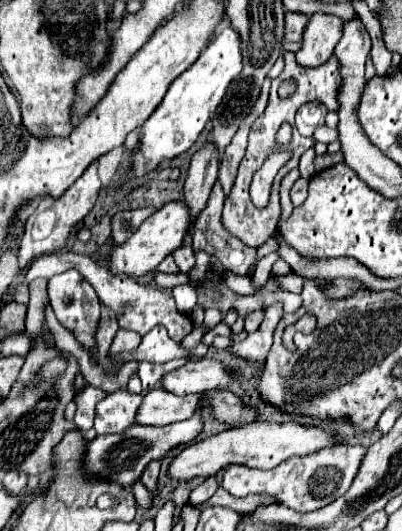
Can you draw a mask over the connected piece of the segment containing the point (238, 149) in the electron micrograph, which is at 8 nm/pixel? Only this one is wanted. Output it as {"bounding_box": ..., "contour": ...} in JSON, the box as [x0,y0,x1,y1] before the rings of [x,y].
{"bounding_box":[219,78,271,196],"contour":[[[267,78],[265,84],[263,84],[263,90],[261,90],[261,96],[259,96],[259,100],[255,102],[251,114],[241,122],[241,128],[237,130],[233,142],[225,148],[225,154],[223,154],[223,160],[221,160],[221,166],[219,166],[219,182],[221,182],[221,186],[223,186],[225,196],[229,196],[229,190],[233,188],[233,178],[237,176],[239,162],[241,162],[241,158],[243,158],[243,154],[245,154],[245,148],[247,148],[249,128],[251,128],[251,124],[263,114],[263,110],[265,110],[265,106],[267,106],[269,88],[271,88],[271,80]]]}

